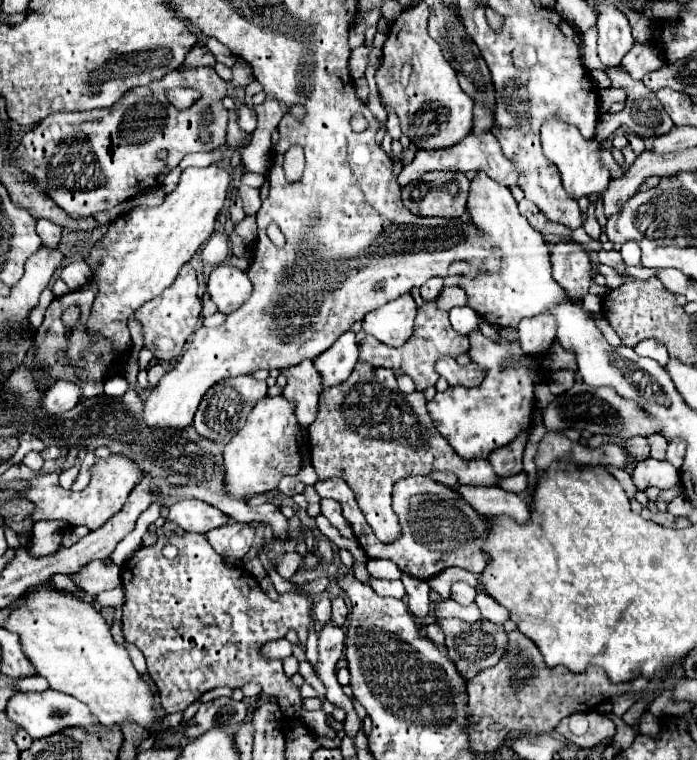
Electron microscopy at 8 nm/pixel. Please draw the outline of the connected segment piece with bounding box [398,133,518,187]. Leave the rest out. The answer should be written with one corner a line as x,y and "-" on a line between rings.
490,133
490,135
482,135
482,137
474,137
474,135
468,135
466,139
462,139
460,143
456,143
454,147
448,147
448,149
438,149
434,153
430,151
416,151
416,157
404,165
404,169
400,171
398,175
398,183
400,187
408,185
410,181
422,177
426,171
462,171
462,173
468,173
474,175
474,173
480,173
484,171
488,177
492,177
496,183
500,185
506,185
506,187
512,187
516,185
518,181
518,171
514,167
514,161
510,161
504,153
502,153
502,147
498,143
498,139

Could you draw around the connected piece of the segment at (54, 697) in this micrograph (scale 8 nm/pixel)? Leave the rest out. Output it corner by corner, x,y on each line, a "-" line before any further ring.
54,689
16,693
14,699
10,699
10,703
6,707
6,715
10,715
10,719
14,719
14,723
18,723
22,729
26,729
26,733
32,739
44,739
44,737
50,737
50,735
60,733
64,729
70,729
70,727
80,727
88,733
98,731
98,721
94,719
90,709
82,701
78,701
72,695
54,691

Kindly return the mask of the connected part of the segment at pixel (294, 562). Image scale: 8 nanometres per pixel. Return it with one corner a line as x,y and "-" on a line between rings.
282,553
282,555
276,555
274,559
274,565
276,565
276,571
284,577
284,579
290,579
298,565
302,563
302,557
298,553

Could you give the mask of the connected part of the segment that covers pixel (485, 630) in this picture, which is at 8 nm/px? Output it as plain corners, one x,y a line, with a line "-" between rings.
438,619
446,631
446,647
464,679
472,679
482,669
494,667
504,655
504,647
496,643
492,633
506,633
502,625
464,623
460,619

